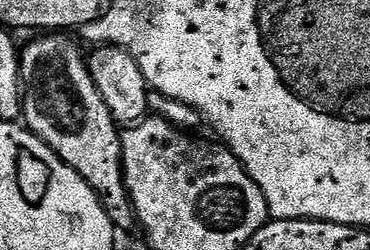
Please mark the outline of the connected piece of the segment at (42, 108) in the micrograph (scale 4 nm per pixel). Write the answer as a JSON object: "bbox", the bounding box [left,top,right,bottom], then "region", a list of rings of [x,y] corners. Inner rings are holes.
{"bbox":[19,33,136,233],"region":[[[43,33],[26,48],[22,48],[19,57],[19,77],[23,105],[21,119],[27,130],[31,131],[42,143],[48,143],[57,153],[59,160],[69,165],[93,189],[95,196],[101,201],[109,221],[116,232],[123,233],[136,226],[135,210],[131,204],[131,195],[123,180],[123,144],[121,131],[115,118],[109,113],[101,93],[97,93],[97,85],[93,81],[91,71],[87,68],[85,55],[79,52],[77,44],[67,33]]]}

